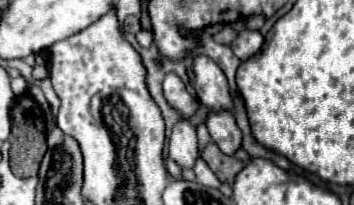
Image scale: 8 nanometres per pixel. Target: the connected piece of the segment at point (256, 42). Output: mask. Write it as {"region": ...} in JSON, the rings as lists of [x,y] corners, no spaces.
{"region":[[[238,22],[238,24],[234,24],[234,26],[238,28],[240,34],[238,34],[238,38],[232,42],[232,50],[234,50],[234,54],[244,62],[244,60],[248,60],[248,58],[252,58],[254,54],[260,52],[264,38],[262,38],[260,32],[248,32],[246,26],[244,26],[244,22]]]}

